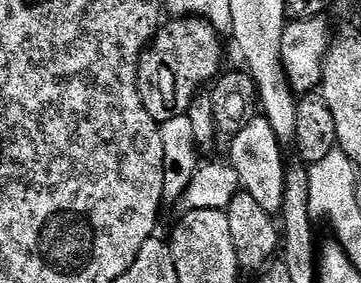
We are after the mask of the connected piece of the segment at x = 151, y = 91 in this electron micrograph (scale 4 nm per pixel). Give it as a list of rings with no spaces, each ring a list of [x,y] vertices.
[[[197,16],[169,20],[160,27],[139,60],[141,102],[157,122],[186,117],[190,104],[220,75],[224,67],[223,44],[219,41],[222,40],[221,33],[210,22]]]

